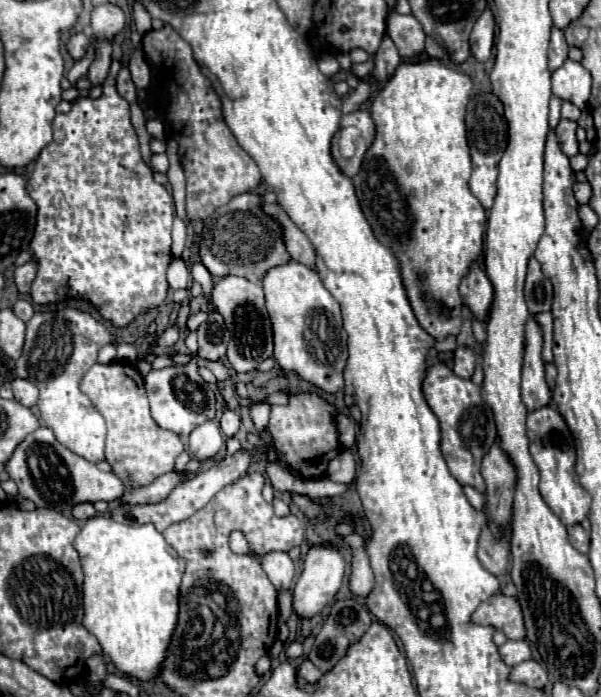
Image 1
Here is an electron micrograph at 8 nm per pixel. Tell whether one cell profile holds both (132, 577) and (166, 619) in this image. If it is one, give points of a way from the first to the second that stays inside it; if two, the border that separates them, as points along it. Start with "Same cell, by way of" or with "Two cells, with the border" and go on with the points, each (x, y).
Same cell, by way of (153, 597)

